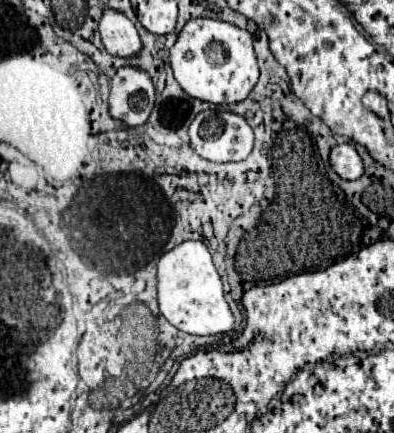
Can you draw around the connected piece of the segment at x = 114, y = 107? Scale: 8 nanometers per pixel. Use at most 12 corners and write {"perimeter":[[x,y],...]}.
{"perimeter":[[122,67],[110,81],[108,113],[134,129],[148,121],[154,85]]}

